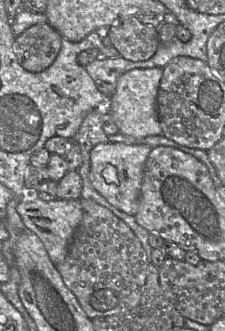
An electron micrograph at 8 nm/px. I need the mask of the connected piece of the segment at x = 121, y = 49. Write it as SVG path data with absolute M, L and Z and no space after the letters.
M134 16L116 19L108 27L108 37L111 45L117 49L120 56L133 62L149 60L154 56L161 44L158 29L141 23Z

